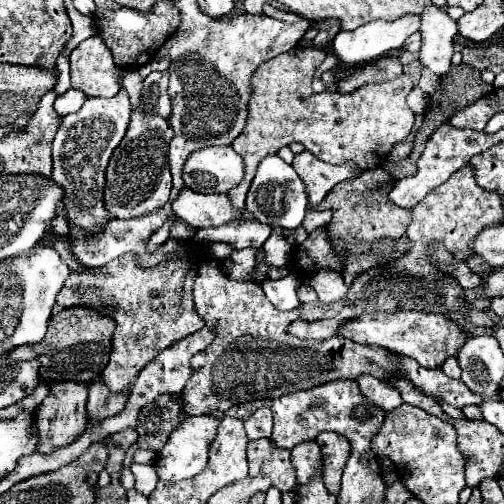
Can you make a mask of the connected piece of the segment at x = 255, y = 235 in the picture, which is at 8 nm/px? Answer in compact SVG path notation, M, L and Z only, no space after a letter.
M243 219L243 221L231 221L219 227L211 227L211 229L199 229L195 239L223 241L231 245L233 249L245 249L245 247L259 249L267 241L269 235L271 235L271 227L255 219Z

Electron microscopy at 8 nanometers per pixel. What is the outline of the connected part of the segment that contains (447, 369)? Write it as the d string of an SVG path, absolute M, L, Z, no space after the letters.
M449 357L446 359L442 367L443 372L450 378L460 379L461 368L459 366L458 360L455 357Z

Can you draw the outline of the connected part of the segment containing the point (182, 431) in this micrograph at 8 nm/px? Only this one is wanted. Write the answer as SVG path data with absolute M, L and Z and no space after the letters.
M211 415L201 417L185 417L169 435L163 449L157 453L155 459L155 471L159 481L163 483L177 483L183 479L191 479L191 475L199 475L203 467L207 465L207 451L211 439L215 439L215 429L219 427L219 421L211 419Z

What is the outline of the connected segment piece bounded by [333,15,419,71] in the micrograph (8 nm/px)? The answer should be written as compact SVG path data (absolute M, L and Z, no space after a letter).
M403 15L403 19L395 19L395 21L371 21L353 31L339 31L337 37L333 39L333 49L341 61L341 69L349 71L363 63L383 57L387 51L401 49L405 39L415 31L419 31L419 15Z

